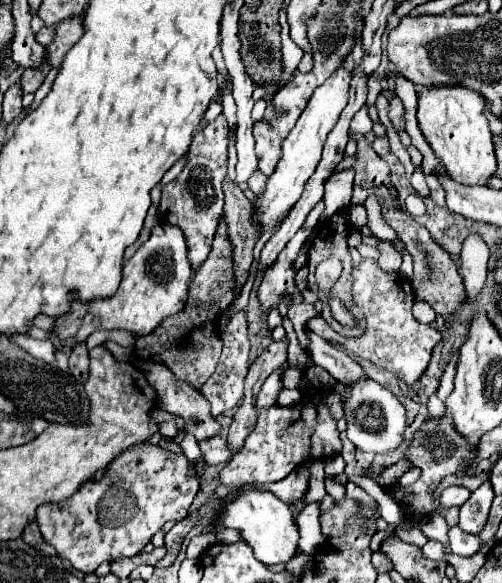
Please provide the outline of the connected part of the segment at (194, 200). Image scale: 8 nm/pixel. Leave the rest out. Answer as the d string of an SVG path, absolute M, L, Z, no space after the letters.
M220 114L214 122L200 128L194 134L190 146L190 160L180 172L180 176L166 186L162 186L162 200L160 200L160 216L166 224L178 226L186 238L188 246L188 260L192 270L200 268L210 254L212 240L218 228L218 216L222 216L224 192L222 180L226 176L228 164L228 122L224 114Z

